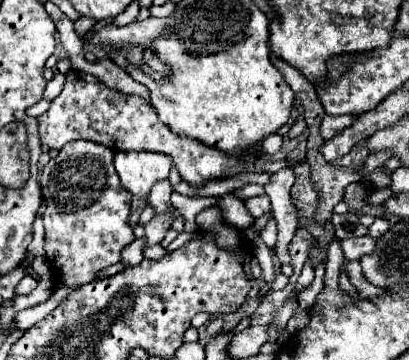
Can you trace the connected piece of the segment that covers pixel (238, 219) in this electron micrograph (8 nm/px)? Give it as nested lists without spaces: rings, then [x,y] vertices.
[[[224,194],[224,196],[220,198],[220,204],[218,204],[218,206],[222,208],[224,220],[226,220],[228,224],[236,226],[238,230],[244,230],[244,228],[252,226],[254,220],[256,220],[256,218],[246,210],[244,202],[242,202],[240,198],[232,196],[232,194]]]

